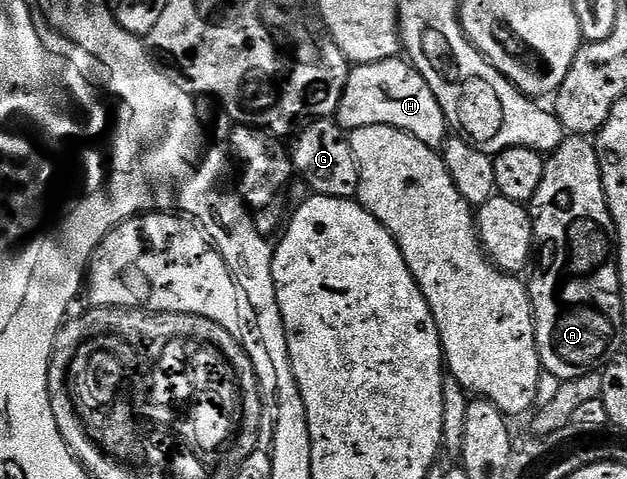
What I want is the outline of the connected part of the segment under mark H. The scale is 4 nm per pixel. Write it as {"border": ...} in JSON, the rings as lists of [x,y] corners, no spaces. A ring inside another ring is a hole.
{"border":[[[397,57],[355,64],[349,70],[344,92],[338,101],[335,122],[340,124],[345,133],[362,129],[366,125],[390,125],[418,137],[422,145],[443,148],[450,135],[448,118],[434,97],[426,77],[422,77],[422,73],[418,73],[411,62],[404,60],[403,63],[402,60]]]}

